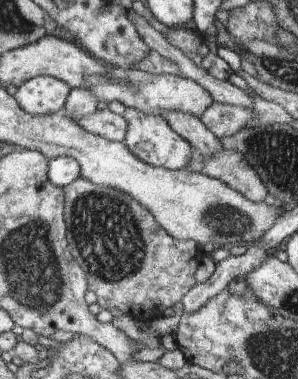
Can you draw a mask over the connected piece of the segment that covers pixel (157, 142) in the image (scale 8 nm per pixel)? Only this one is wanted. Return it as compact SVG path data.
M126 107L123 117L127 120L127 134L123 142L140 160L171 171L184 169L190 163L191 144L184 140L164 117L140 112L140 109L132 107Z

